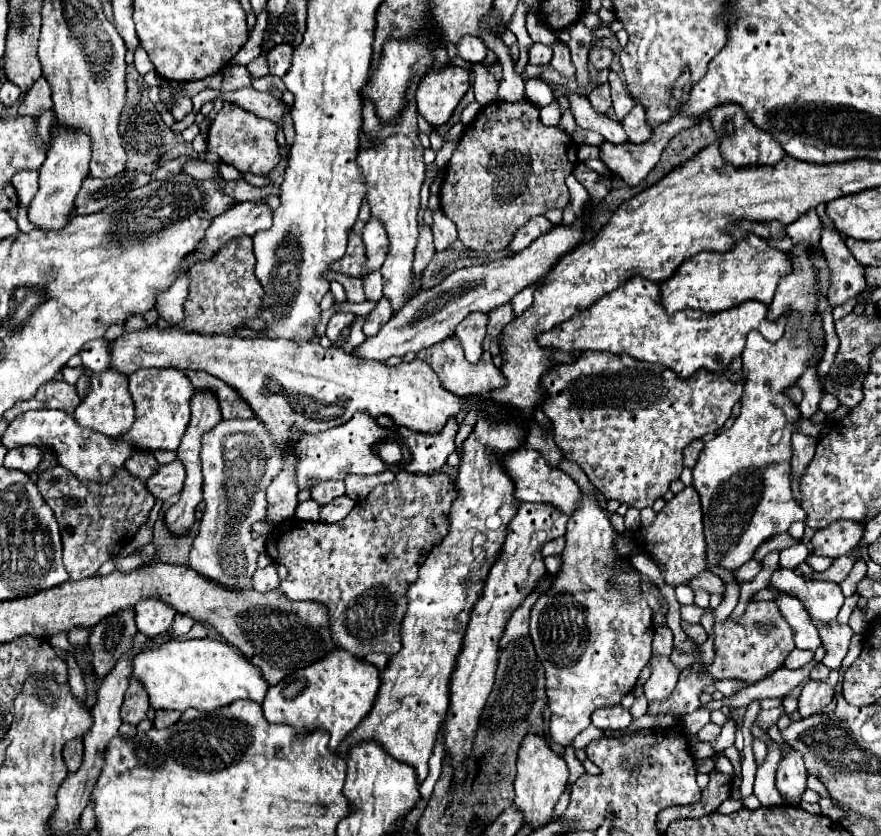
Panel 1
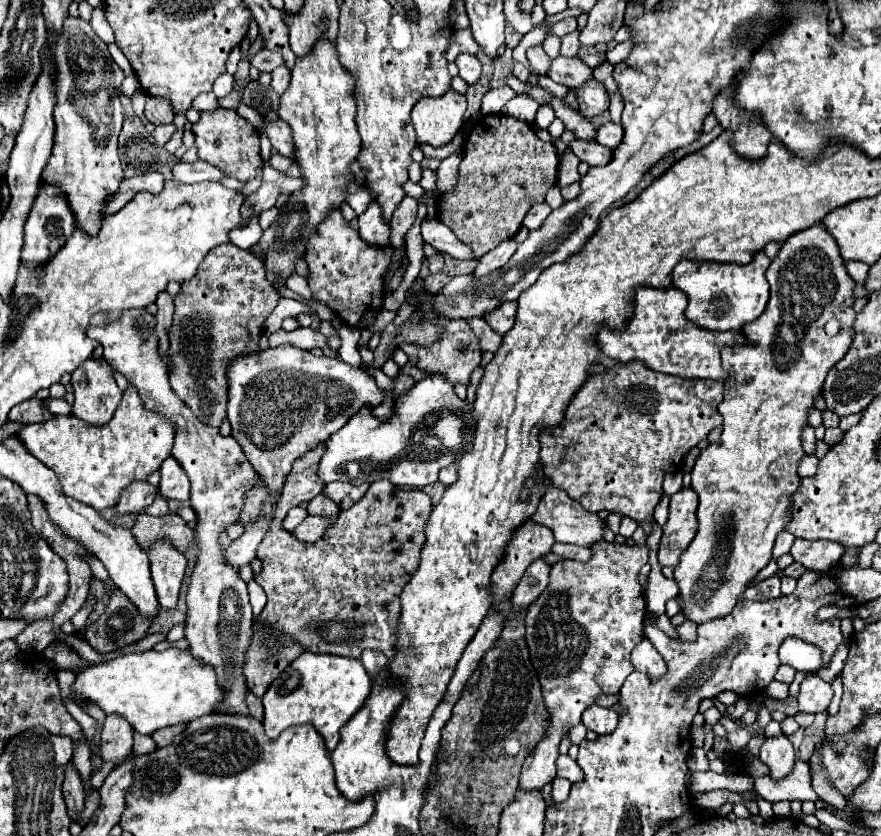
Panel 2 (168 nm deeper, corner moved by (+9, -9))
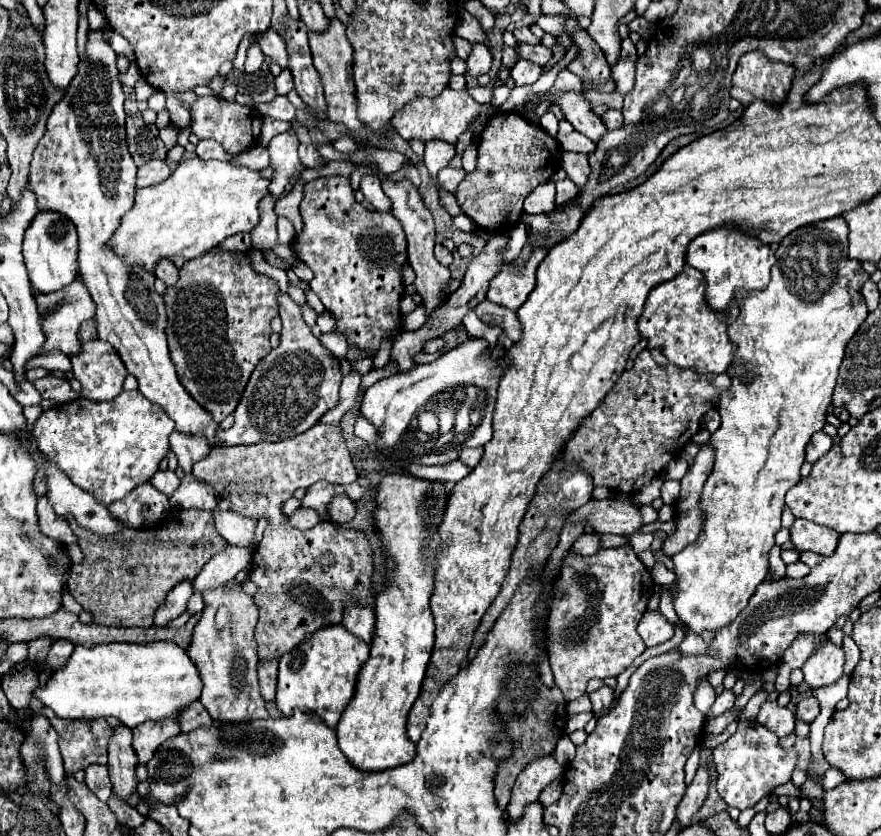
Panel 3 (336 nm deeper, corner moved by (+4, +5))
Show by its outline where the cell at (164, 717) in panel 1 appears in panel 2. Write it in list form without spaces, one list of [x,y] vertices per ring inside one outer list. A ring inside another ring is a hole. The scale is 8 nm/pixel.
[[[179,724],[179,726],[173,726],[173,728],[163,728],[163,730],[157,730],[153,734],[153,740],[157,742],[157,746],[167,746],[173,742],[173,738],[183,732],[187,728],[187,724]]]

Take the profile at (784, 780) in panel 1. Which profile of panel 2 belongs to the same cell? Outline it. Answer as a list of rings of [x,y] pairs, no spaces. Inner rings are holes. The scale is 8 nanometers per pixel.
[[[785,734],[769,736],[763,746],[759,758],[771,768],[771,778],[783,778],[793,770],[795,764],[795,752]]]

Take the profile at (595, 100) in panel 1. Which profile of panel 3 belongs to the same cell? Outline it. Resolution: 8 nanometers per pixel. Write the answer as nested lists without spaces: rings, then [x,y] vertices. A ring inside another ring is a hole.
[[[586,30],[576,32],[572,42],[580,48],[580,54],[568,64],[568,70],[580,76],[584,82],[592,82],[594,86],[606,84],[610,80],[610,64],[606,62],[600,46],[596,46]]]

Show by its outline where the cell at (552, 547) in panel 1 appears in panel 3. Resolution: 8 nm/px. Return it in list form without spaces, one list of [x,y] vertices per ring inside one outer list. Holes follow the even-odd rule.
[[[598,534],[598,540],[602,548],[614,548],[614,546],[622,546],[628,542],[624,536],[612,536],[612,534]]]

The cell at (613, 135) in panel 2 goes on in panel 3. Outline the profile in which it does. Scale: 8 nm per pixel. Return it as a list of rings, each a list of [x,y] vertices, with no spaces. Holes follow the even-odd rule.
[[[606,110],[602,114],[602,122],[608,130],[618,130],[622,124],[624,124],[624,118],[622,118],[622,110]]]

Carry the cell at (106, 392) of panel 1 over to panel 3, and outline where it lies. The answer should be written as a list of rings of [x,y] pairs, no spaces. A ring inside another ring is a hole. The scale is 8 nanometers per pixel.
[[[104,340],[82,344],[82,352],[72,356],[74,378],[82,384],[82,398],[92,402],[110,402],[122,392],[126,366],[118,352]]]

